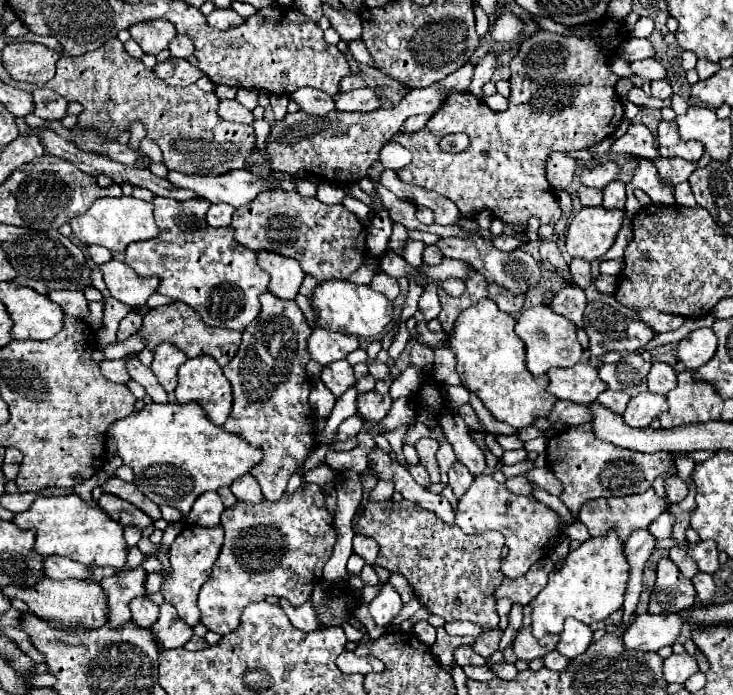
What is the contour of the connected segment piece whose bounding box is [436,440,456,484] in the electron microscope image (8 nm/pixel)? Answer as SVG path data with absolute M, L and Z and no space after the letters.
M440 440L440 448L436 452L436 460L438 460L438 466L440 466L440 482L446 484L448 482L448 470L456 462L452 446L448 446L446 440Z

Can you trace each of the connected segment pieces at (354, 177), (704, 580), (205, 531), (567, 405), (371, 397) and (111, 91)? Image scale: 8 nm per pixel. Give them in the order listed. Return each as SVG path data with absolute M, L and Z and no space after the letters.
M468 62L468 66L462 66L460 70L456 70L456 74L450 74L448 78L444 78L444 82L438 82L436 86L410 90L398 106L388 108L388 110L384 108L374 110L374 112L332 110L326 116L312 116L302 110L294 114L286 114L284 120L274 122L274 126L270 126L266 148L264 150L254 148L250 156L246 158L246 166L262 164L264 160L268 160L272 170L290 172L290 174L298 170L306 170L318 176L322 182L330 182L338 188L356 184L368 176L368 170L380 160L382 146L390 142L390 138L402 128L408 116L414 116L414 114L432 116L442 106L442 100L446 98L446 90L456 90L456 92L468 90L472 72L474 72L474 66Z
M698 572L694 578L692 578L692 584L698 592L698 600L702 602L708 602L714 594L716 594L716 586L714 586L714 580L710 574L706 572Z
M184 526L174 544L170 546L170 564L172 564L172 574L164 576L162 584L162 594L168 604L172 604L180 618L188 626L196 626L200 622L200 610L198 610L198 590L200 586L210 578L212 564L216 562L220 548L224 542L224 528L214 526L214 528L202 528L202 526Z
M558 400L554 404L550 420L552 422L562 420L564 424L570 426L570 424L580 424L580 422L590 422L592 420L592 412L590 412L588 406L578 406L578 404L572 404L572 402Z
M366 392L358 398L358 412L364 420L372 424L380 424L388 412L390 412L392 398L388 394L378 394L378 392Z
M110 38L100 50L84 56L62 56L56 64L56 76L46 84L46 88L62 94L66 100L80 102L84 106L84 112L78 116L78 124L92 126L102 134L112 134L116 138L122 130L130 128L132 120L140 120L148 130L148 138L152 138L160 146L166 168L182 174L218 176L228 170L244 168L244 154L248 154L248 150L252 150L256 142L252 126L226 122L218 116L218 96L214 92L202 92L196 84L186 88L172 88L160 82L160 78L156 78L152 70L148 70L140 60L132 58L124 50L118 38Z

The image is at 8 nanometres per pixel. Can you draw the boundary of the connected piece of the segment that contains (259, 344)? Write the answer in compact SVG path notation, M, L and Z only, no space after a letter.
M264 292L260 304L260 318L244 330L236 356L224 368L234 390L232 414L224 428L232 434L242 434L242 438L264 450L264 460L260 466L254 466L250 474L258 480L264 498L274 502L284 494L290 476L300 470L318 446L314 436L316 422L308 404L310 376L306 374L306 364L310 360L306 338L312 334L312 328L294 300L284 302Z

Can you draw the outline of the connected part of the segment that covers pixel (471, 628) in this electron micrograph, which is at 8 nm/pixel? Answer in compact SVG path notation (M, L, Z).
M448 622L444 624L444 630L452 636L480 636L480 628L472 622Z

